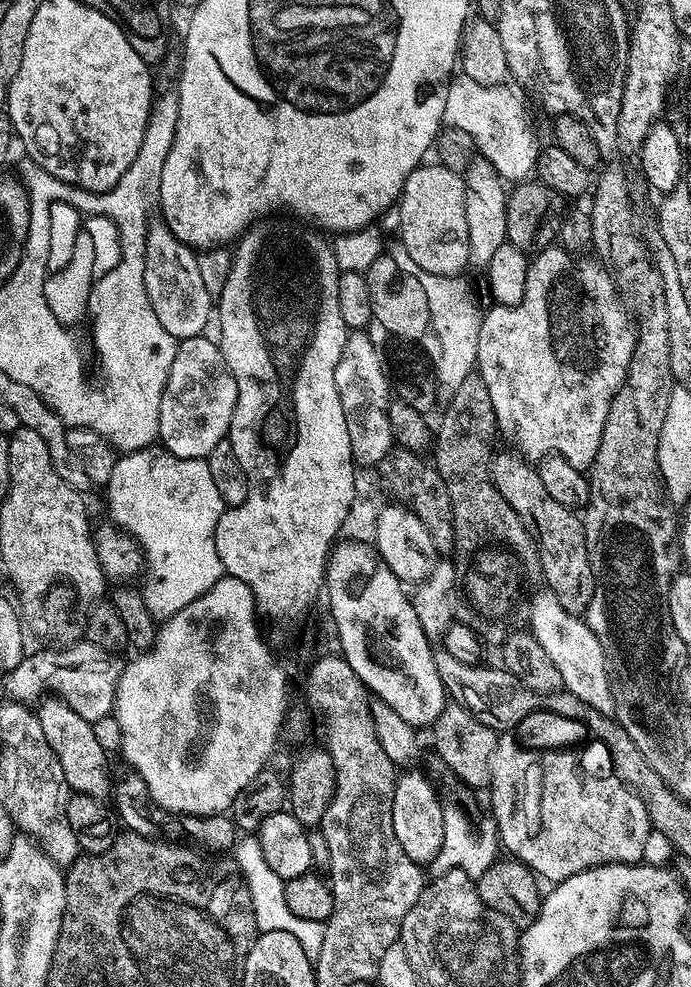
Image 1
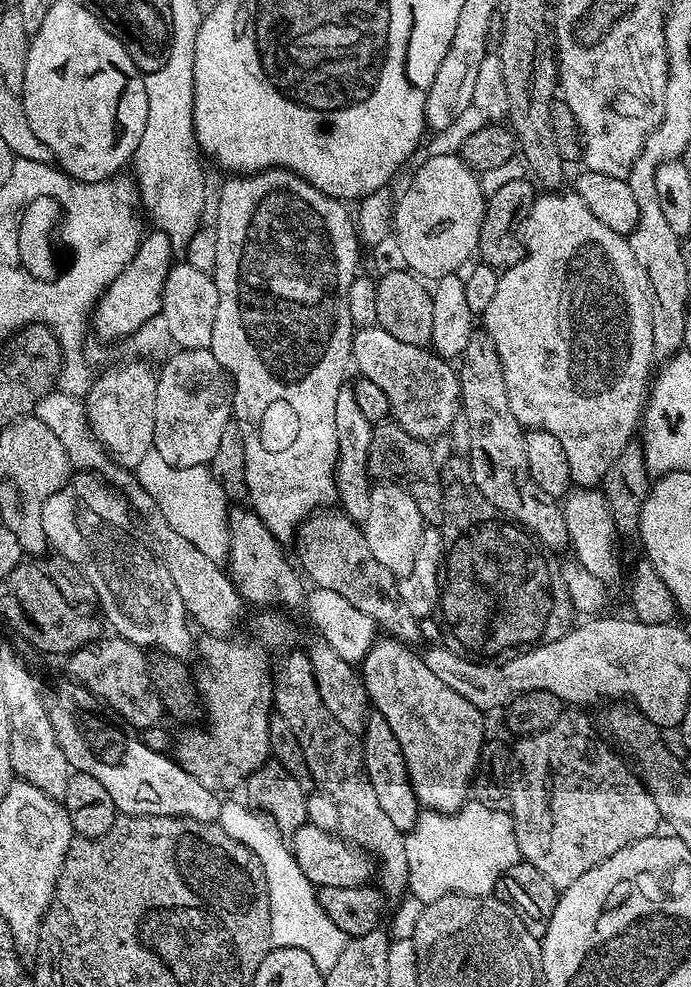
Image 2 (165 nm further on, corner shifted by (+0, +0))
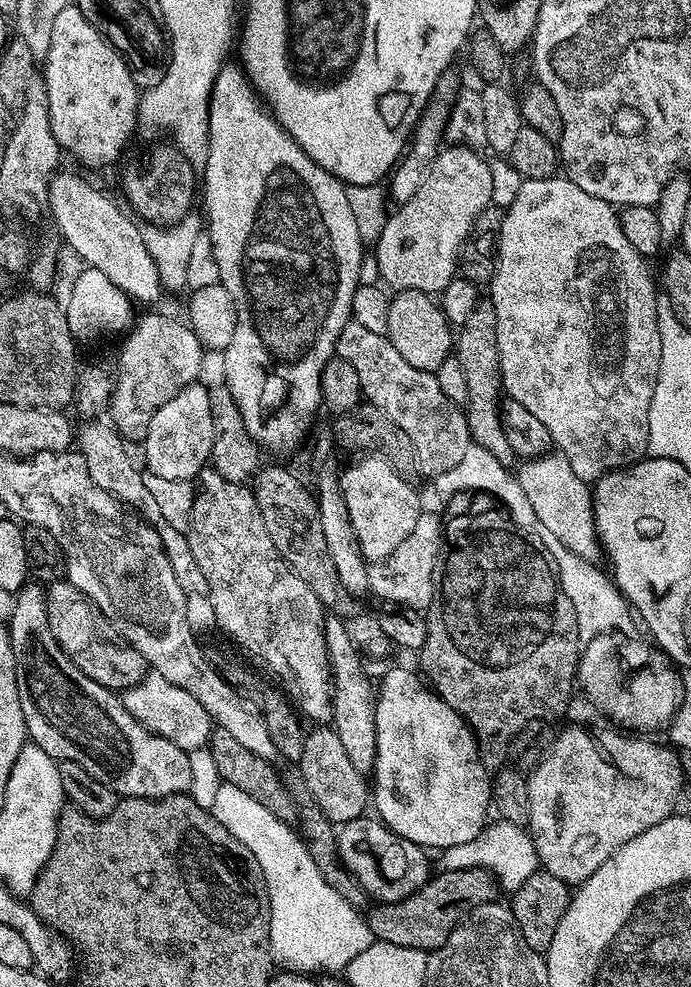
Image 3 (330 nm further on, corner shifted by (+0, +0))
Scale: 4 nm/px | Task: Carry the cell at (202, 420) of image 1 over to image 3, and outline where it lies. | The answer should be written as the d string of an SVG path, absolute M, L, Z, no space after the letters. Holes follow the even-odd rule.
M203 383L188 384L166 406L150 418L148 432L142 441L147 471L158 478L195 481L212 459L214 418L210 414L210 394Z

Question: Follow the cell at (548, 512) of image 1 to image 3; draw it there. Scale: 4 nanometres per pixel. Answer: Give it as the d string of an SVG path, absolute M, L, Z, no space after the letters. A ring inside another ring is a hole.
M481 298L478 306L474 306L470 318L466 318L466 322L459 325L454 336L454 356L462 366L462 374L466 374L466 415L474 443L490 450L490 454L494 454L494 458L498 458L501 464L511 465L514 455L510 442L506 442L506 434L502 434L500 421L502 385L498 358L498 318L494 314L491 299Z

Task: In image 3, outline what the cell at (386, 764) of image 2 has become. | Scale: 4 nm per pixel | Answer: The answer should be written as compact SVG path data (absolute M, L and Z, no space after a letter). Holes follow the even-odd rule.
M332 614L325 619L324 637L326 654L332 671L332 718L331 727L336 729L342 747L346 750L354 770L371 773L376 761L376 692L373 677L368 675L365 661L360 661L360 652L348 633L341 617Z

